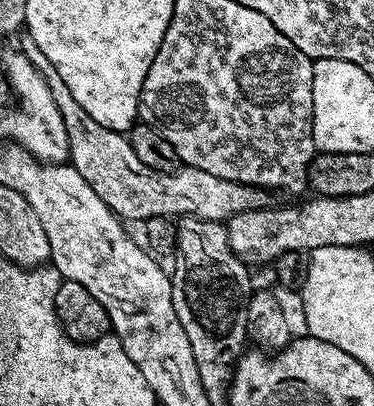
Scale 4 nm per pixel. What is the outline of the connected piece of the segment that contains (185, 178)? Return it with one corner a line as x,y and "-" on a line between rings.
28,35
23,36
20,48
32,64
41,67
44,79
52,91
52,99
56,99
56,107
60,107
60,115
64,119
64,127
68,131
70,144
69,164
74,166
84,180
116,216
123,222
138,221
145,223
153,217
195,217
196,219
229,222
237,213
247,213
253,209
271,208
271,190
261,189
259,185
236,183
232,179
220,179
220,175
212,175
208,171
200,171
187,165
173,171
148,167
132,151
129,136
112,131
108,127
100,127
76,99
72,99
72,91
64,84
64,79
56,75
56,67
46,64
40,47

